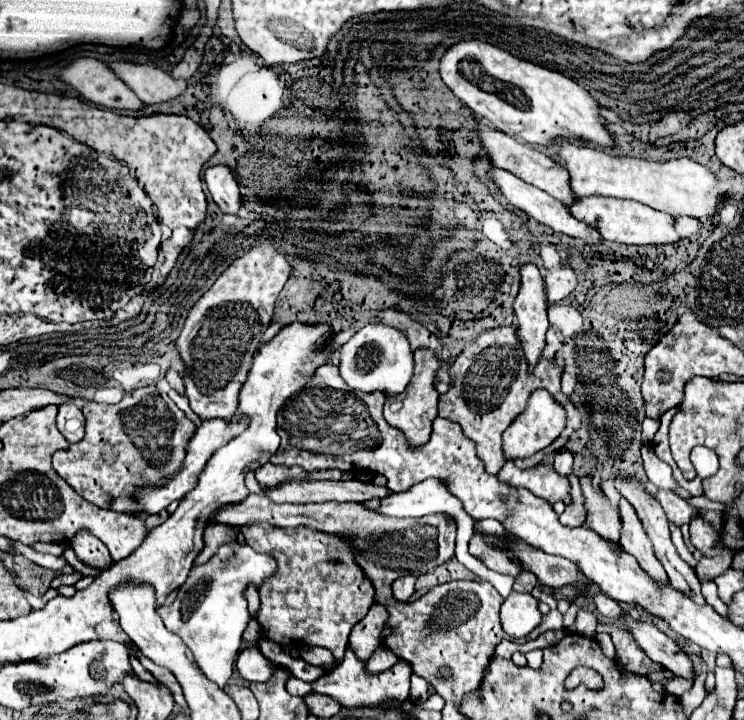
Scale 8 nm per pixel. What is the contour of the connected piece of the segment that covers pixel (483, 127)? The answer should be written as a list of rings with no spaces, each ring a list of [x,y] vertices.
[[[477,118],[477,128],[479,128],[479,138],[481,138],[481,144],[485,148],[485,152],[491,156],[493,164],[501,170],[507,170],[511,174],[515,174],[517,178],[521,178],[523,182],[531,184],[531,186],[537,186],[541,190],[545,190],[547,194],[551,194],[553,198],[557,198],[559,202],[563,202],[565,206],[571,206],[577,196],[575,192],[571,190],[571,182],[569,182],[569,172],[561,168],[561,164],[553,162],[549,156],[533,150],[531,146],[503,134],[503,132],[497,132],[497,130],[491,130],[487,126],[487,122],[483,122],[481,118]]]

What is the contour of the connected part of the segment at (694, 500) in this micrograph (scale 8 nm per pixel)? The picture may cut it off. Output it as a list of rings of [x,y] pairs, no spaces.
[[[704,495],[688,498],[686,501],[697,509],[715,510],[717,512],[723,512],[724,510],[724,506],[721,504],[721,502],[713,502]]]

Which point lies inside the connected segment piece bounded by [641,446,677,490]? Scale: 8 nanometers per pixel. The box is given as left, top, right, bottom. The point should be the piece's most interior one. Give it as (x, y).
(658, 472)

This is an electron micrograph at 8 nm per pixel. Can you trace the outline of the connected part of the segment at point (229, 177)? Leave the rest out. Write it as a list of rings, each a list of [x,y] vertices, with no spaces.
[[[227,166],[207,168],[205,182],[207,182],[213,202],[221,208],[221,212],[237,216],[241,208],[241,192],[231,170]]]

